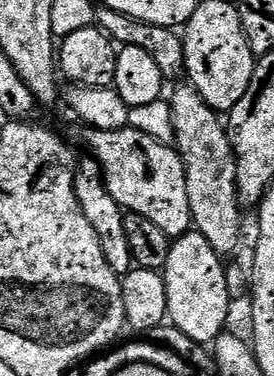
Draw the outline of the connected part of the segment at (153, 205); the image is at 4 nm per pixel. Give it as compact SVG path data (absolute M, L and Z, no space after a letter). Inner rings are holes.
M87 127L82 131L84 143L91 148L90 156L103 169L107 190L123 210L145 215L149 223L157 223L172 239L192 232L185 167L178 149L130 127L113 131Z

